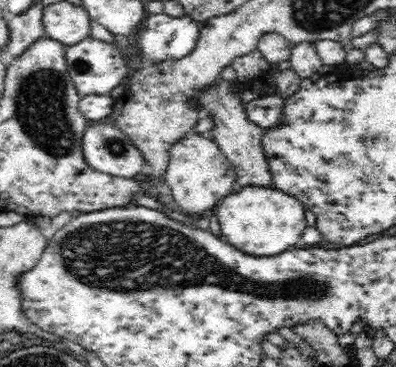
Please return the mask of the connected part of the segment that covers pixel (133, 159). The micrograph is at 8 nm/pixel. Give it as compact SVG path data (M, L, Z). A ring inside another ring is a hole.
M104 121L90 122L81 146L86 163L110 176L133 179L145 165L142 154L129 137Z

